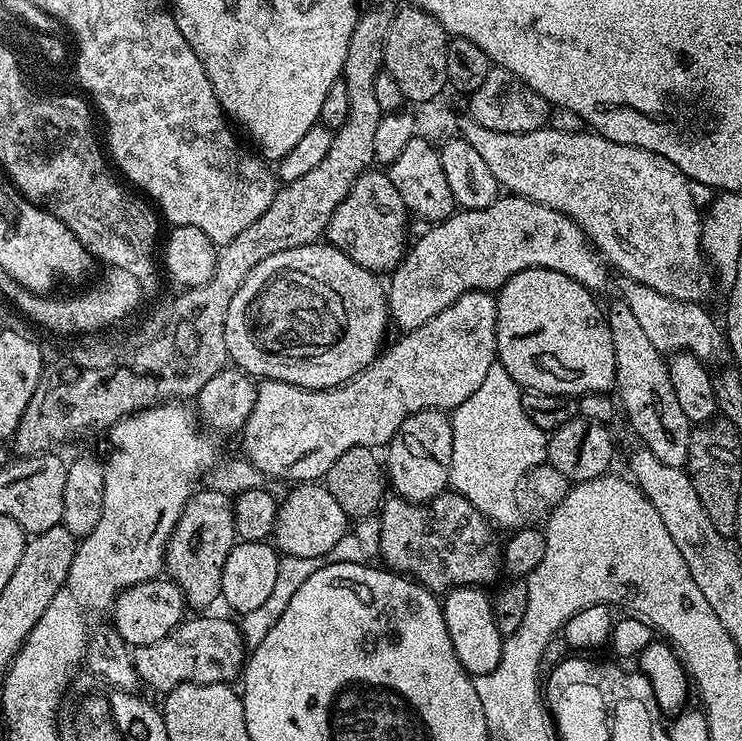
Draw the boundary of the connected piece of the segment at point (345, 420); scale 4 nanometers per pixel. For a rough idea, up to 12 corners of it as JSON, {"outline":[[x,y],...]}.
{"outline":[[470,291],[353,380],[261,379],[243,455],[319,481],[407,416],[451,411],[497,361]]}

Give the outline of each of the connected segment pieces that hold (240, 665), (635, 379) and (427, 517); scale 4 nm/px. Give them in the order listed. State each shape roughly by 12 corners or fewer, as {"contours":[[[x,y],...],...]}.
{"contours":[[[185,619],[135,649],[136,672],[166,694],[228,684],[246,663],[235,623]],[[629,304],[607,309],[615,391],[639,443],[684,468],[693,425]],[[455,490],[392,494],[379,559],[433,594],[502,572],[493,525]]]}

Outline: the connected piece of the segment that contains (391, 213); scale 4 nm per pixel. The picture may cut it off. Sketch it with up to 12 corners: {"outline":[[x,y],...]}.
{"outline":[[369,170],[334,210],[326,240],[377,274],[409,247],[409,210]]}

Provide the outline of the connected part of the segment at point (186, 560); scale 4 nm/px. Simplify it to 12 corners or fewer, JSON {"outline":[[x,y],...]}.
{"outline":[[193,491],[164,555],[192,610],[221,599],[232,500]]}

